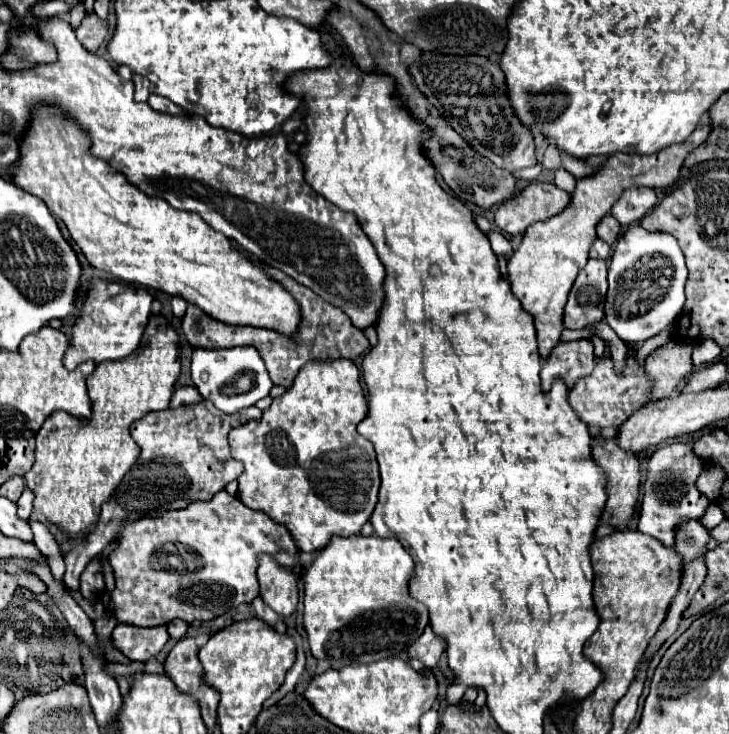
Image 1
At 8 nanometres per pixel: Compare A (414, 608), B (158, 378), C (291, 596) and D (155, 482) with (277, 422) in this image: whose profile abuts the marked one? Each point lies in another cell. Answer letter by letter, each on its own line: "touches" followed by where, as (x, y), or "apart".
A: touches (338, 536)
B: apart
C: apart
D: touches (241, 425)

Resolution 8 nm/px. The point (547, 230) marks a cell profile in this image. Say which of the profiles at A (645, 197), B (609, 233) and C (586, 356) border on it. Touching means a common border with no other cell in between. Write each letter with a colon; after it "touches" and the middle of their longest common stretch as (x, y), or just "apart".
A: touches (628, 189)
B: touches (598, 223)
C: touches (551, 350)

